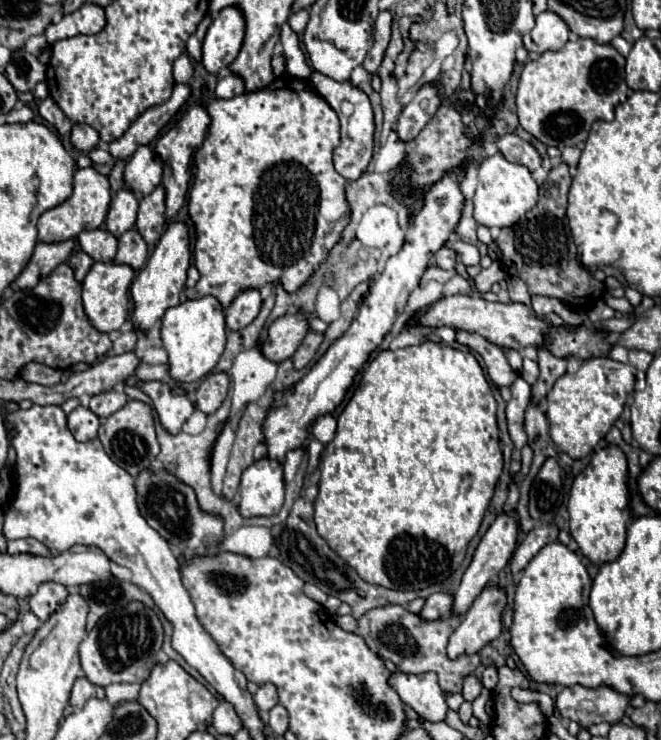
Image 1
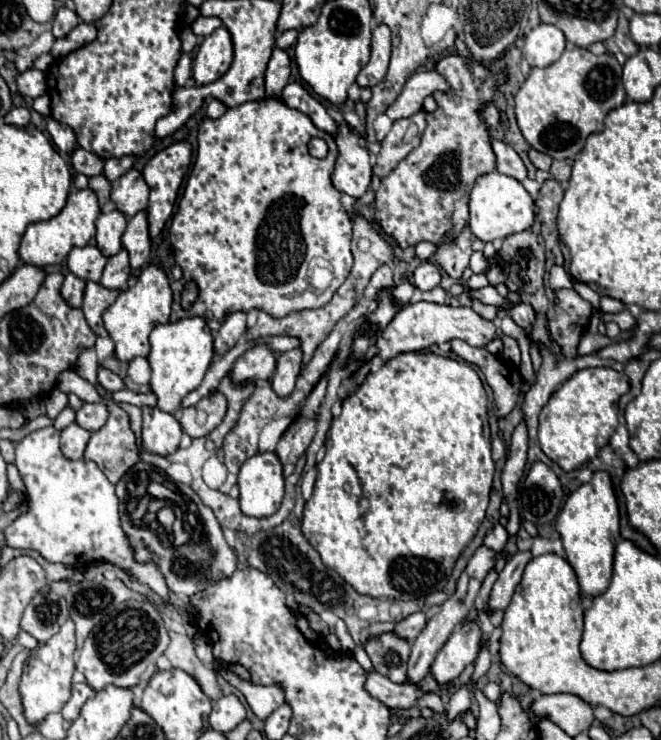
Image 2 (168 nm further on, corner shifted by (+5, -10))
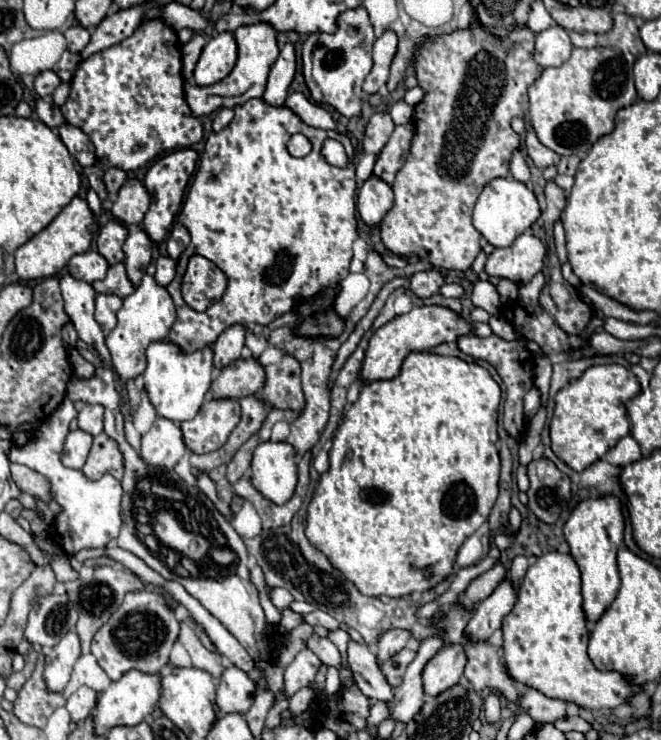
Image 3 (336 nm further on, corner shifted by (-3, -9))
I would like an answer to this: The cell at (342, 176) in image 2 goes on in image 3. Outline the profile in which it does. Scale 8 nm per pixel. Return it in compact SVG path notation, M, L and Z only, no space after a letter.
M370 177L364 181L358 193L356 205L362 221L368 227L380 227L382 217L386 217L386 213L392 209L392 201L394 201L394 195L390 185L386 185L376 177Z

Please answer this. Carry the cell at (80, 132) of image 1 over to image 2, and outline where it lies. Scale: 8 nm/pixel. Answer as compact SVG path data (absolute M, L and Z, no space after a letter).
M48 118L46 120L46 128L56 144L56 148L62 152L62 154L72 154L76 150L76 138L74 138L74 130L70 130L70 126L62 126L60 122L56 122L54 118Z

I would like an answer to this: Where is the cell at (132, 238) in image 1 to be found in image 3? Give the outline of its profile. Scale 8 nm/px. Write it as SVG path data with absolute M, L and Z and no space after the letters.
M122 263L110 267L106 279L104 279L104 281L94 281L92 287L94 287L96 293L118 295L118 297L122 297L122 299L128 297L128 295L134 291L134 287L132 287L132 283L130 283L130 279L128 279L128 275L126 275L126 267L124 267Z

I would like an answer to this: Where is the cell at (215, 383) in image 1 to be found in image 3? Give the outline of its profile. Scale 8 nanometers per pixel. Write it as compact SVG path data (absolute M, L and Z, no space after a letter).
M210 399L192 421L180 423L180 429L192 453L212 453L226 443L238 421L240 403L236 399Z

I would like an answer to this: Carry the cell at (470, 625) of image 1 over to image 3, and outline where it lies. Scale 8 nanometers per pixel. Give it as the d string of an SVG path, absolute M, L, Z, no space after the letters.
M444 645L424 667L424 695L438 695L458 683L466 665L466 655L460 645Z

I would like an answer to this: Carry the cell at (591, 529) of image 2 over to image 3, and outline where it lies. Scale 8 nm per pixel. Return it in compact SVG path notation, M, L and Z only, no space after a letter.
M612 495L580 501L564 525L564 537L570 545L570 555L574 557L582 573L582 609L588 621L598 621L598 617L602 617L602 613L612 605L618 593L620 577L616 565L616 551L622 543L622 533L624 517L620 511L620 501Z

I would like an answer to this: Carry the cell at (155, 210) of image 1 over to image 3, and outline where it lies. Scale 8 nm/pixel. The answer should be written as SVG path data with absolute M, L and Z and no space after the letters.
M132 229L132 233L124 243L124 255L126 255L124 265L126 265L128 279L134 287L138 287L152 259L152 243L142 229Z

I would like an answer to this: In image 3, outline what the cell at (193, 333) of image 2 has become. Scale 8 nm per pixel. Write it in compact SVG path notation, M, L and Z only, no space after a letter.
M154 341L146 349L146 371L144 377L144 391L154 405L156 413L164 419L170 419L174 423L190 421L196 417L198 409L202 407L204 395L210 389L212 381L212 349L198 349L192 355L180 353L176 345L170 341Z

